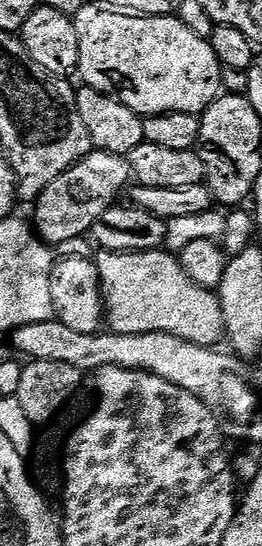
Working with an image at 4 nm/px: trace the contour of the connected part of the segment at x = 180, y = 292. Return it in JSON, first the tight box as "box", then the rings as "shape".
{"box":[94,249,224,347],"shape":[[[162,249],[146,250],[136,254],[118,254],[112,250],[100,253],[94,259],[94,266],[99,271],[102,286],[102,304],[105,307],[105,322],[116,334],[172,334],[192,342],[197,346],[214,347],[218,338],[224,337],[222,322],[222,304],[212,291],[201,288],[185,276],[178,257]]]}

